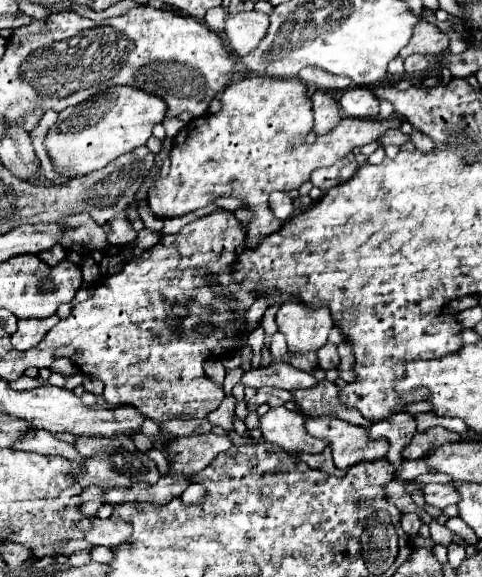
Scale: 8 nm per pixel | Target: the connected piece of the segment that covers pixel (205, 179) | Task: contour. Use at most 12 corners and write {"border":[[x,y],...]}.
{"border":[[246,77],[174,137],[156,217],[246,201],[246,249],[278,231],[272,191],[376,141],[398,119],[344,117],[308,145],[298,79]]}

